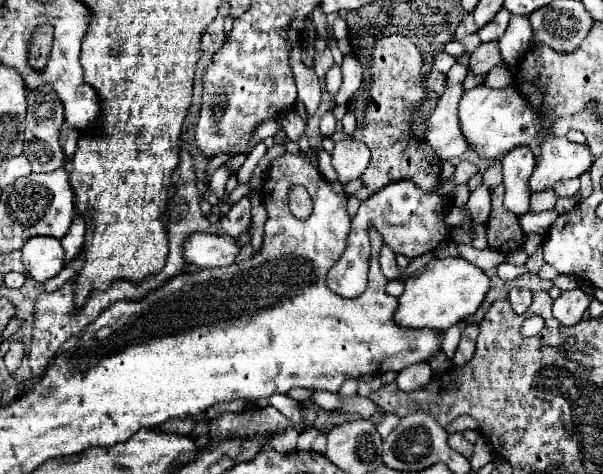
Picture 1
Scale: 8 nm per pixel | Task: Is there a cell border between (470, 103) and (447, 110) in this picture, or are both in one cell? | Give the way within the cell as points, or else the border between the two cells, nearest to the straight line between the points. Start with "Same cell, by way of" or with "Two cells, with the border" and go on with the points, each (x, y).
Two cells, with the border (464, 92), (459, 103), (458, 122), (460, 123), (460, 128), (462, 131), (462, 138), (465, 138), (466, 144), (468, 144), (469, 149)

